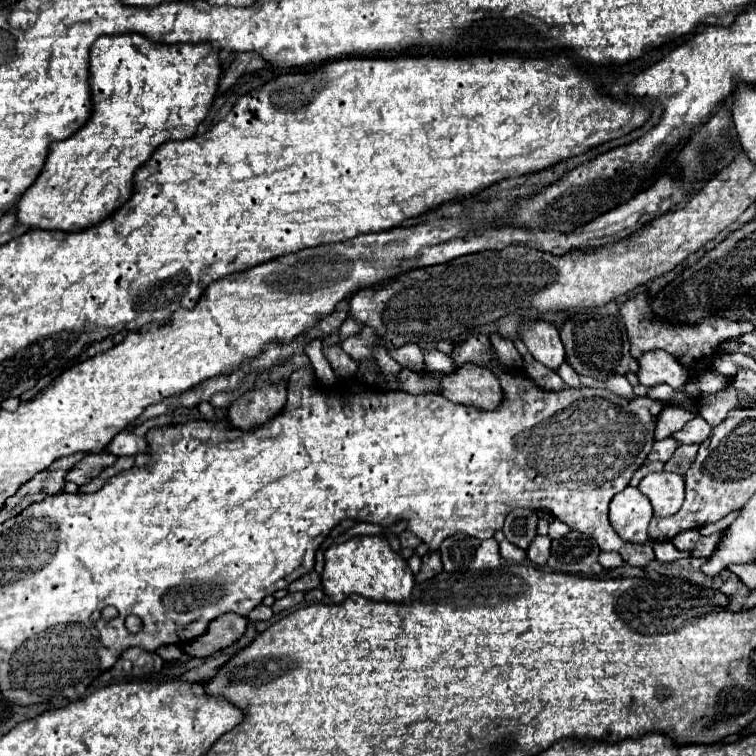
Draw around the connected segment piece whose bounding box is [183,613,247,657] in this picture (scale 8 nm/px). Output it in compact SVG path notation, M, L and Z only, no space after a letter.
M227 613L211 621L207 627L207 633L199 635L199 639L189 641L183 645L183 651L191 657L209 657L231 643L235 643L243 633L245 633L247 619L235 613Z

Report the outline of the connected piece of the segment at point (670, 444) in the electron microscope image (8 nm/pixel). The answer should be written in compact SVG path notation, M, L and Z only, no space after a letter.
M673 437L671 439L663 439L663 441L655 441L653 443L653 449L649 453L649 459L651 461L669 461L673 451L679 447L679 441L675 441Z

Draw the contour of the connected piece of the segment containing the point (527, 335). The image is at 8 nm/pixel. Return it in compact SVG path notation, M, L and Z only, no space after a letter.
M527 321L519 325L519 335L529 353L549 369L557 369L565 361L565 349L555 325L547 321Z

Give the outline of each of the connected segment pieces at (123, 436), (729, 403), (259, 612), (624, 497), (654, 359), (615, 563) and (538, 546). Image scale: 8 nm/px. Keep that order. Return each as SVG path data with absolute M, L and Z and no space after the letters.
M123 431L119 433L109 445L107 445L107 451L121 457L121 455L137 455L139 451L145 451L145 439L135 435L135 433L129 433L129 431Z
M729 383L723 391L715 393L715 395L707 395L699 401L699 415L711 425L719 425L727 413L735 407L751 407L751 403L745 397L739 397L737 389L733 387L733 383Z
M259 605L259 607L255 607L255 609L247 615L247 619L251 619L251 621L267 621L267 619L271 619L271 615L273 615L271 607Z
M625 487L609 505L609 521L617 535L629 543L649 541L647 525L653 517L649 499L635 487Z
M663 351L643 353L643 357L639 357L637 363L639 363L637 377L639 377L639 383L643 383L645 387L655 387L659 383L667 383L673 389L679 389L689 379L687 367Z
M601 553L601 555L599 555L599 563L601 563L605 569L609 569L609 567L619 567L619 565L623 563L623 559L621 559L619 553Z
M537 535L531 545L527 547L527 557L531 563L543 567L549 559L549 547L551 547L551 539L547 535Z

